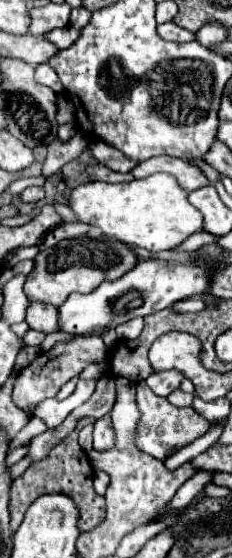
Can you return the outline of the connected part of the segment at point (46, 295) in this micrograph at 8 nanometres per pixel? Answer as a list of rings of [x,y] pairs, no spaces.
[[[101,236],[101,238],[71,238],[71,240],[61,240],[53,248],[45,248],[35,256],[35,268],[27,276],[25,282],[25,294],[29,302],[43,302],[43,304],[53,304],[61,306],[69,294],[81,292],[89,294],[99,286],[101,282],[107,280],[117,280],[127,270],[131,270],[137,264],[139,256],[123,242]]]

